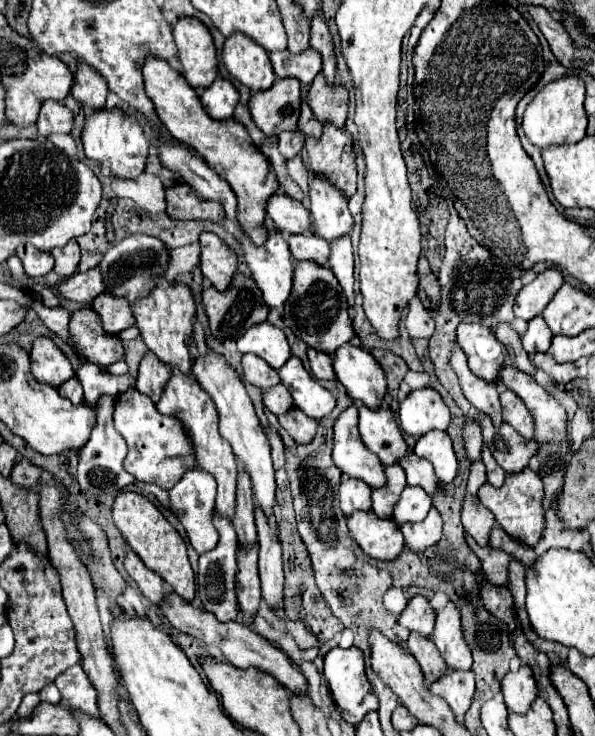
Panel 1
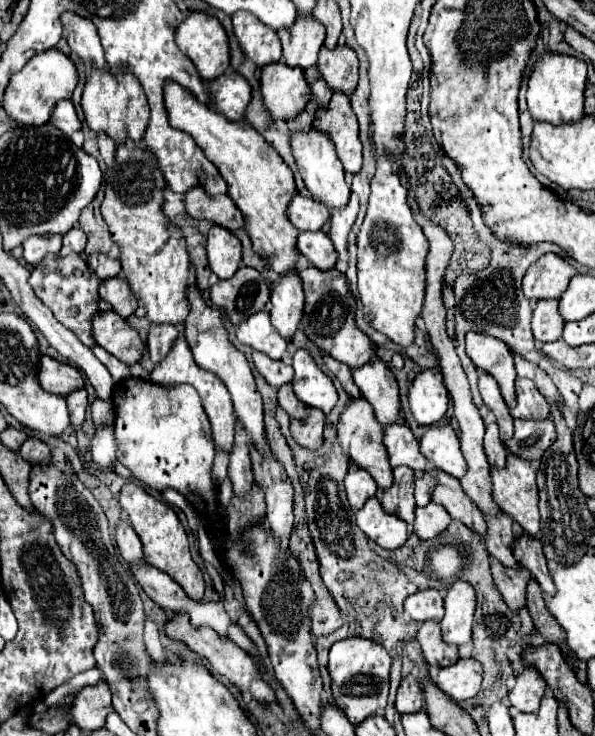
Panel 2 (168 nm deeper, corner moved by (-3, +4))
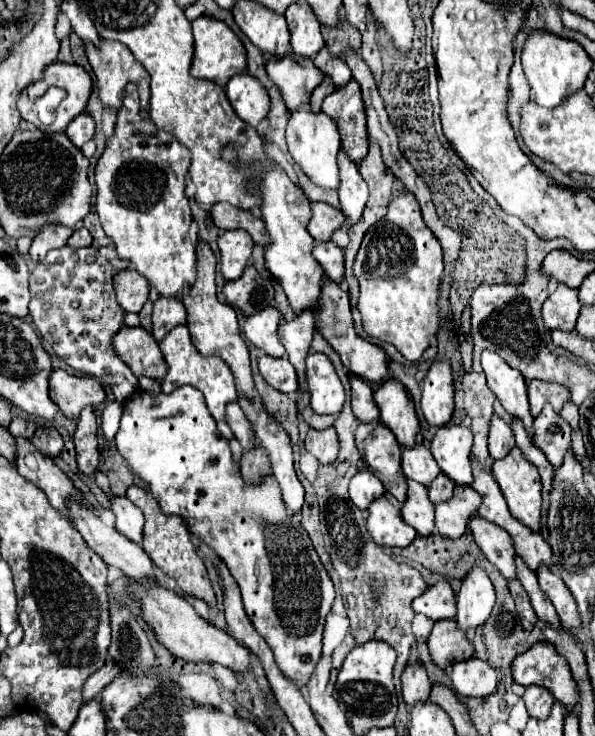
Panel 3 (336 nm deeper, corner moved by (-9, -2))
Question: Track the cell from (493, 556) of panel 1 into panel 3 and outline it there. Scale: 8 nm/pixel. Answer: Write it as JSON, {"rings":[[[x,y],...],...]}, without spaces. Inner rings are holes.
{"rings":[[[516,578],[508,580],[508,588],[510,588],[510,594],[512,594],[514,602],[516,602],[516,612],[520,616],[520,622],[522,622],[524,630],[530,632],[536,626],[536,622],[538,622],[538,616],[536,616],[532,604],[530,604],[530,598],[528,598],[528,594],[524,592],[522,584]]]}

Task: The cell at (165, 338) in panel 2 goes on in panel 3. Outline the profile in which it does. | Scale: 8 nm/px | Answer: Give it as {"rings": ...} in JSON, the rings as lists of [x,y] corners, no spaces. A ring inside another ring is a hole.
{"rings":[[[158,298],[152,314],[152,336],[160,342],[172,328],[186,324],[186,310],[176,298]]]}

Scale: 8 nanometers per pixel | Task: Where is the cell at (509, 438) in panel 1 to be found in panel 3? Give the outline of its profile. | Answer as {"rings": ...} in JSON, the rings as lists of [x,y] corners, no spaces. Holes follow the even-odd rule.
{"rings":[[[544,406],[540,416],[534,420],[532,442],[544,452],[552,466],[560,466],[564,452],[570,446],[570,426],[568,422],[556,414],[550,406]]]}

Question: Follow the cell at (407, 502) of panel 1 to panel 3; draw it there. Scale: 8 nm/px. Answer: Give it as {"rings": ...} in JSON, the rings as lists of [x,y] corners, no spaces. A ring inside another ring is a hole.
{"rings":[[[438,474],[436,480],[428,486],[428,498],[432,504],[440,504],[452,496],[454,482],[446,474]]]}

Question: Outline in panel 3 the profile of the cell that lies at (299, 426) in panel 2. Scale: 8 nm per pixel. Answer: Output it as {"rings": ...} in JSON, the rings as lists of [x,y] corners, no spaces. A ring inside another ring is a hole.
{"rings":[[[334,428],[326,430],[308,430],[306,434],[306,450],[318,458],[320,464],[332,464],[338,456],[338,438]]]}

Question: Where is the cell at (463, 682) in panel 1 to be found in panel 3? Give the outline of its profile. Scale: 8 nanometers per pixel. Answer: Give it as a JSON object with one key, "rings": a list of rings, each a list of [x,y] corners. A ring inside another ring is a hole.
{"rings":[[[470,658],[454,664],[448,670],[448,678],[452,690],[460,696],[486,698],[496,688],[496,672],[488,662],[478,658]]]}

